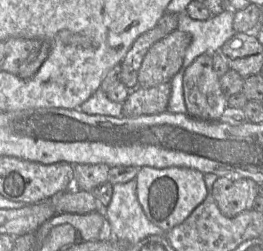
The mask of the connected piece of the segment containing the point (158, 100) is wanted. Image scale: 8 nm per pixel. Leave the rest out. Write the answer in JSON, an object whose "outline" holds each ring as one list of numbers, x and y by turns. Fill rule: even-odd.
{"outline":[[170,82,151,88,137,87,129,92,123,105,123,116,138,117,161,114,167,111,171,96]]}

